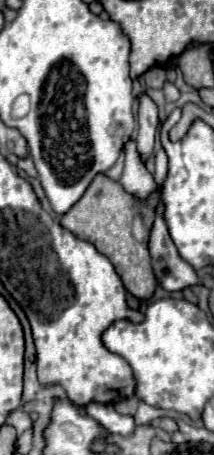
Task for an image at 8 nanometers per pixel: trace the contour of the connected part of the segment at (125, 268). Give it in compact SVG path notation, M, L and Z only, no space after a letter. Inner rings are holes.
M96 175L86 193L80 197L80 201L74 203L70 211L60 217L60 223L76 237L90 241L102 255L106 255L110 263L116 267L116 273L120 275L124 287L136 299L148 301L154 295L158 281L152 271L148 243L136 241L132 237L132 223L136 217L138 217L138 203L132 199L132 195L128 195L120 183L108 179L106 175Z

